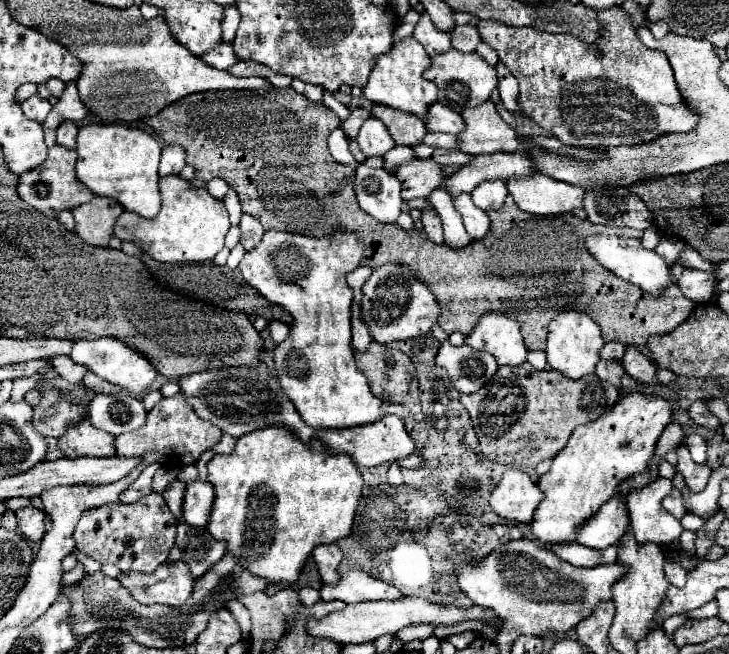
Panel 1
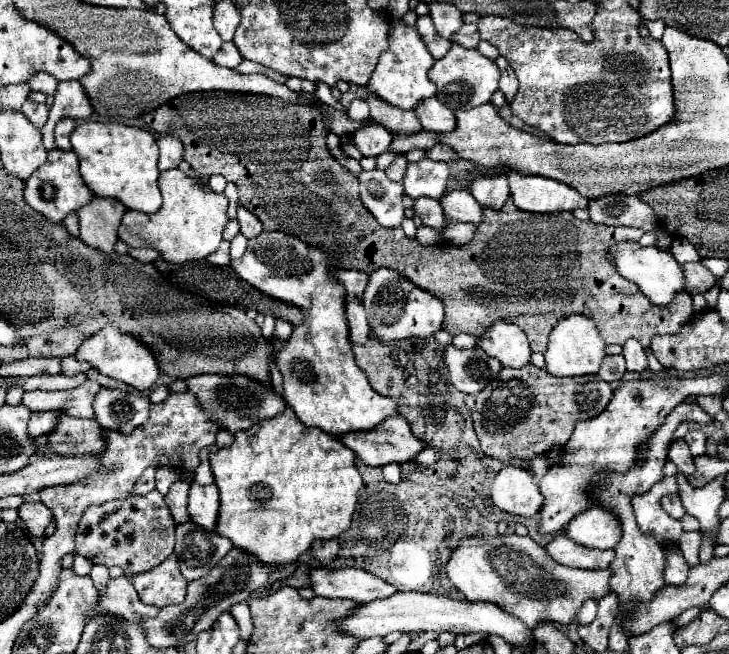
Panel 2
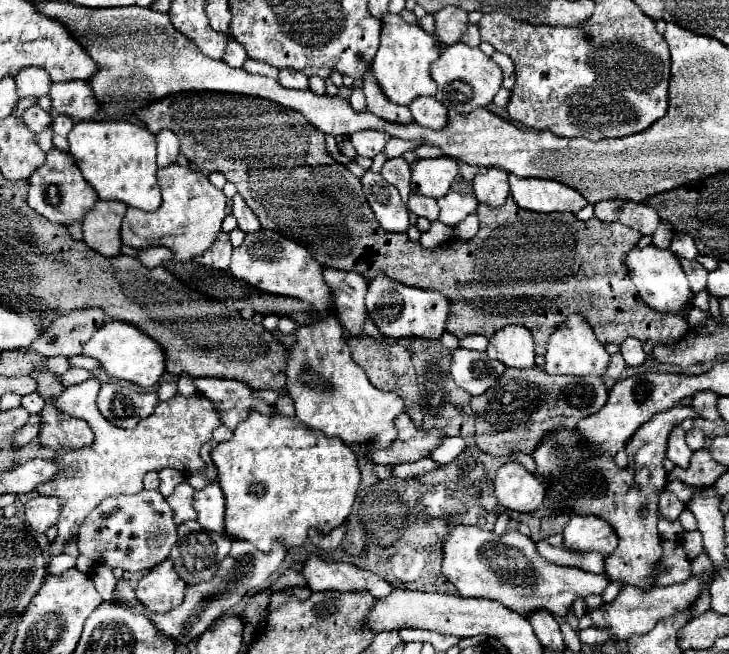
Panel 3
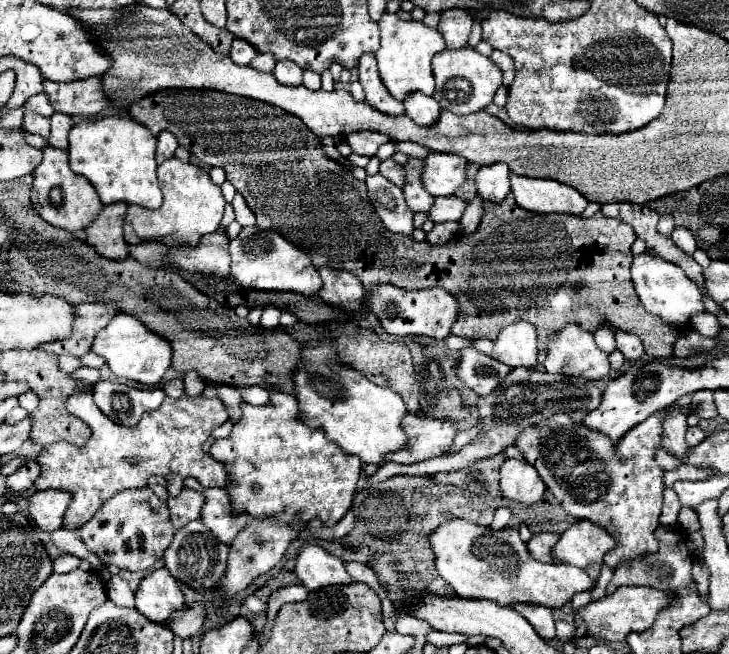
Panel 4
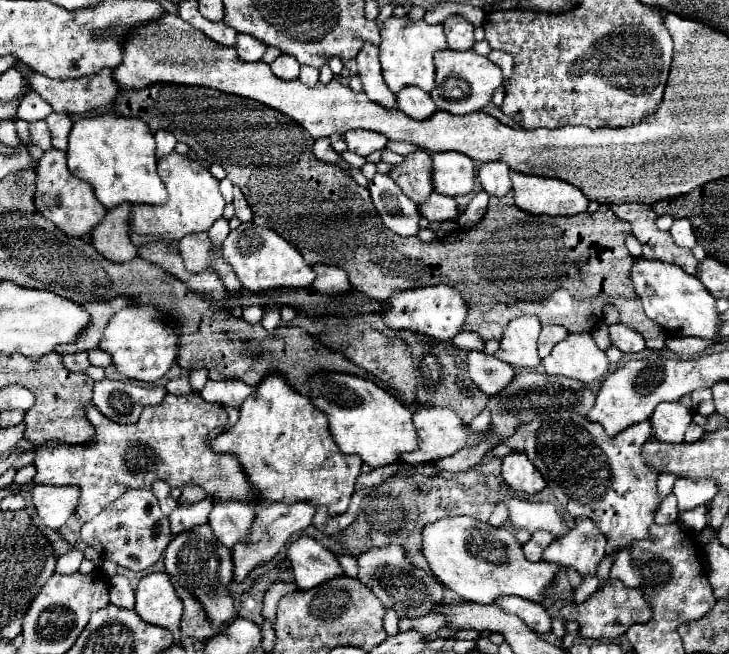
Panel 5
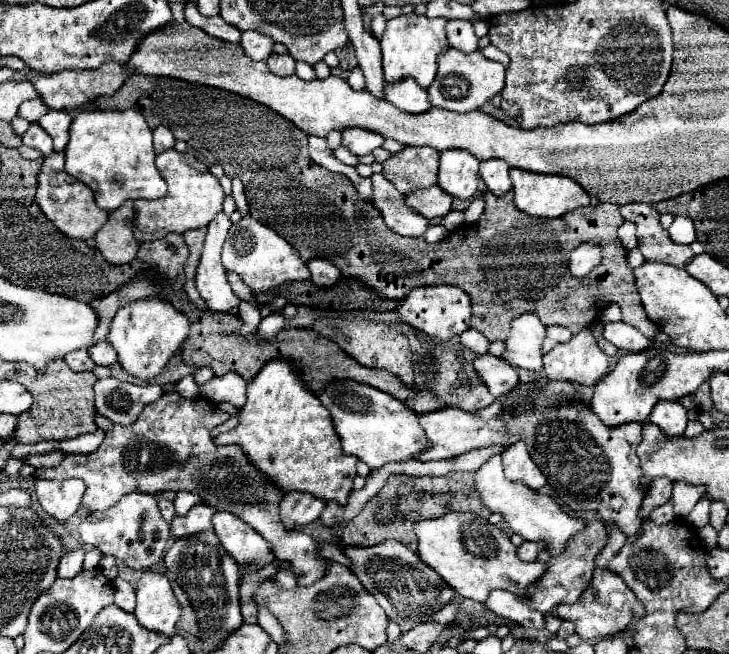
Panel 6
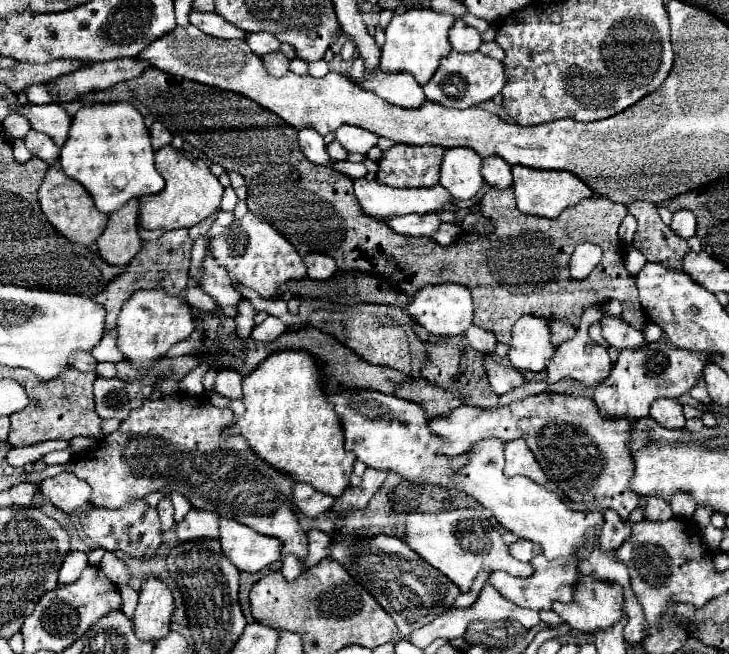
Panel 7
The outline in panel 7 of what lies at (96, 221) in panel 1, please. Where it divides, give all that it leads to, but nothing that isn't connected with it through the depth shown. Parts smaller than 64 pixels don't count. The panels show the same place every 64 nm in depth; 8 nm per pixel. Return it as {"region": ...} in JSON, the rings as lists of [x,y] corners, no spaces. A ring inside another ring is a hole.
{"region":[[[130,200],[110,214],[108,226],[96,244],[100,256],[114,266],[126,266],[138,254],[142,246],[138,236],[138,200]]]}

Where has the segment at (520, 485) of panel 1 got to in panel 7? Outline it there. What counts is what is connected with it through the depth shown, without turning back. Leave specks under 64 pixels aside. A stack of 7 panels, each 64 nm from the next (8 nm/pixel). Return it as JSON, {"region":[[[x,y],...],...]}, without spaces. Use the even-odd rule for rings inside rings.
{"region":[[[512,440],[512,442],[504,444],[504,456],[506,456],[506,468],[504,468],[506,476],[524,474],[526,478],[530,478],[530,480],[534,480],[538,484],[546,484],[548,478],[542,472],[542,468],[536,462],[536,458],[532,456],[530,448],[526,446],[526,442]]]}

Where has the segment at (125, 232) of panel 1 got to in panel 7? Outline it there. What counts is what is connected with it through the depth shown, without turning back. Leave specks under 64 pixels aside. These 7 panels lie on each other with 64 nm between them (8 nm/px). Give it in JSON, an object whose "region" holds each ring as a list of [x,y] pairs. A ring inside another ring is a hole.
{"region":[[[164,146],[156,152],[156,170],[166,180],[166,188],[154,196],[140,198],[140,228],[146,230],[176,230],[192,228],[220,208],[224,186],[210,172],[210,168],[201,159],[188,160],[179,150]]]}

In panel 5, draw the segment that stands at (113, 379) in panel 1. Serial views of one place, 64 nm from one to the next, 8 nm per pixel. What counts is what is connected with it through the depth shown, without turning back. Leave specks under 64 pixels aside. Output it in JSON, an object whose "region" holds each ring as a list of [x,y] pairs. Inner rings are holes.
{"region":[[[126,306],[108,322],[98,348],[112,356],[114,368],[132,380],[156,382],[176,360],[176,328],[160,318],[154,306]]]}

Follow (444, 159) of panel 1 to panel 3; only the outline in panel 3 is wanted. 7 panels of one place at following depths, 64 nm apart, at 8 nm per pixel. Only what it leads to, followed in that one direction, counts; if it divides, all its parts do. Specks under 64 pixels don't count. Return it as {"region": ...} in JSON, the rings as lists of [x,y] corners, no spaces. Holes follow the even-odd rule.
{"region":[[[424,144],[420,148],[416,148],[418,152],[418,158],[440,158],[440,156],[446,156],[438,146],[430,146],[430,144]]]}

